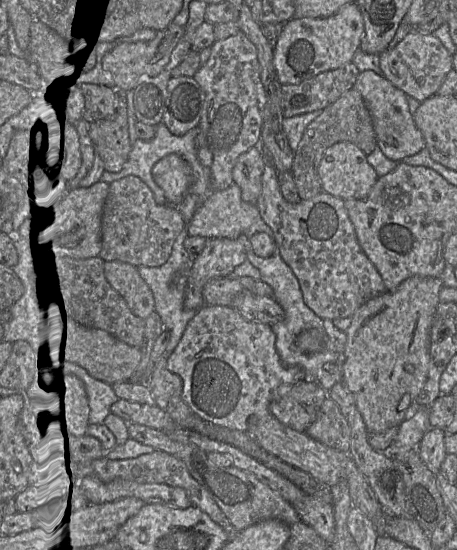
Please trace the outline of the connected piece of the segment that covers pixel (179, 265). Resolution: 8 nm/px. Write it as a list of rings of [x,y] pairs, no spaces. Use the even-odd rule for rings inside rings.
[[[186,231],[178,235],[168,261],[161,267],[141,266],[137,268],[139,275],[152,293],[155,310],[160,318],[162,328],[169,333],[169,343],[167,346],[167,353],[169,354],[177,346],[187,324],[196,314],[196,309],[186,309],[184,307],[184,291],[178,290],[175,284],[175,276],[184,271],[188,272],[191,266],[191,260],[183,248],[183,240],[186,236]]]

